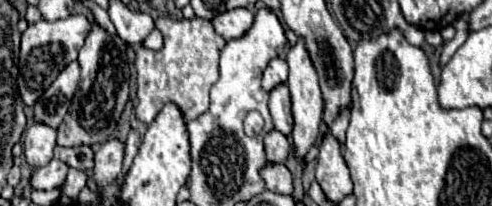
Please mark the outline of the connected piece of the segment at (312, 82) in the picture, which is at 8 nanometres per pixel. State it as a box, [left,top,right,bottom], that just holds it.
[287,39,323,165]

